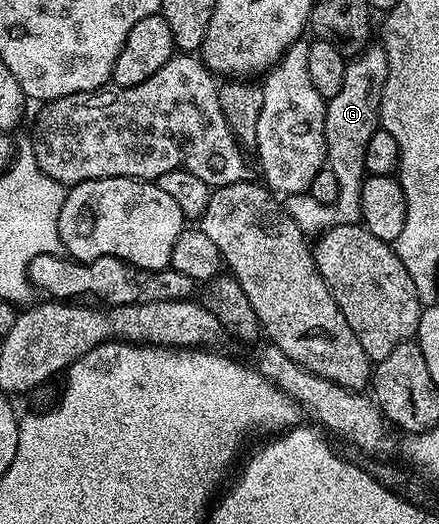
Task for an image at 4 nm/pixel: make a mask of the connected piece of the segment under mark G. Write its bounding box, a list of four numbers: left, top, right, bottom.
[286,43,388,235]

